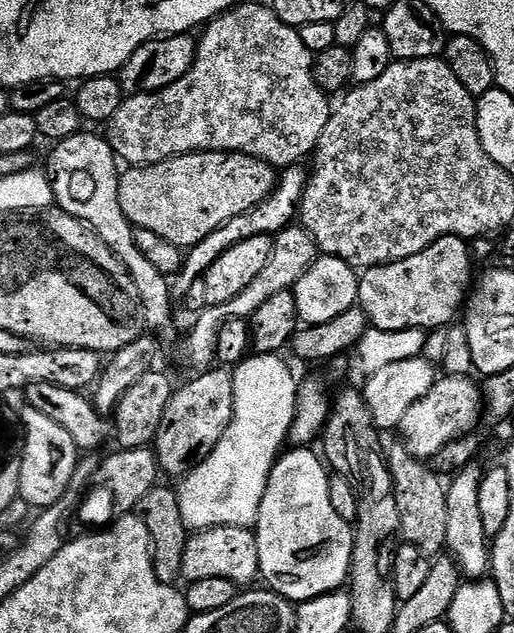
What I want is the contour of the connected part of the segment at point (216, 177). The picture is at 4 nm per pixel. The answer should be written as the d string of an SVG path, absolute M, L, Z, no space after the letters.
M226 150L178 154L176 158L164 158L163 161L155 162L151 166L127 168L122 171L119 180L121 212L125 212L132 226L157 232L157 236L169 240L169 244L190 248L205 240L209 232L221 228L221 224L233 220L233 216L241 216L257 204L261 204L261 200L265 200L275 191L276 181L276 167L248 154L229 154Z

